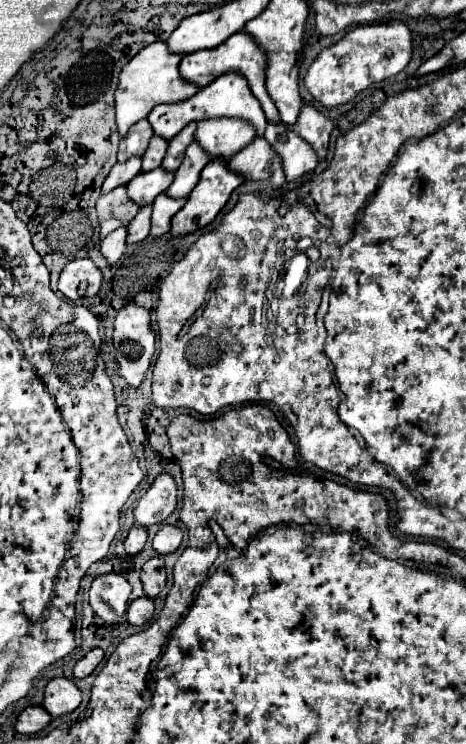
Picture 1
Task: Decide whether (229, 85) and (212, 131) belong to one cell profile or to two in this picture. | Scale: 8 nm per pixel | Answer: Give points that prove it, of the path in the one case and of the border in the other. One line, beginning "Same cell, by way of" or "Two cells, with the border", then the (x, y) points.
Two cells, with the border (196, 124), (203, 121), (237, 118), (239, 121), (249, 122), (249, 125), (252, 125), (256, 131), (257, 137)

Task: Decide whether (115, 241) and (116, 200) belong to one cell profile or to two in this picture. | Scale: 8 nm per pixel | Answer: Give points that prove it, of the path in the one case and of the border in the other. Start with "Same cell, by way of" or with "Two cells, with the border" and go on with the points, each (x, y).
Two cells, with the border (100, 242), (104, 240), (104, 238), (106, 238), (106, 236), (108, 236), (110, 232), (116, 230), (116, 228), (127, 227)

